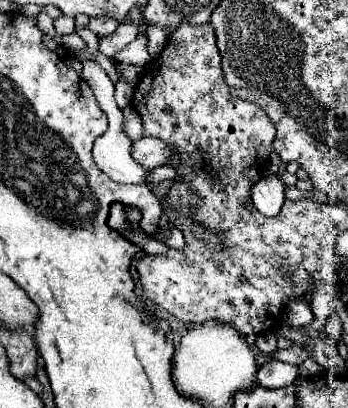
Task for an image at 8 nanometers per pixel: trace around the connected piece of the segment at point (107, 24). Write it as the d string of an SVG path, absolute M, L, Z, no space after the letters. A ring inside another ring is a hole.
M93 17L85 27L89 29L89 31L93 31L95 35L99 35L99 37L103 37L103 35L111 35L115 29L117 29L117 21L113 21L113 19L97 19L97 17Z

